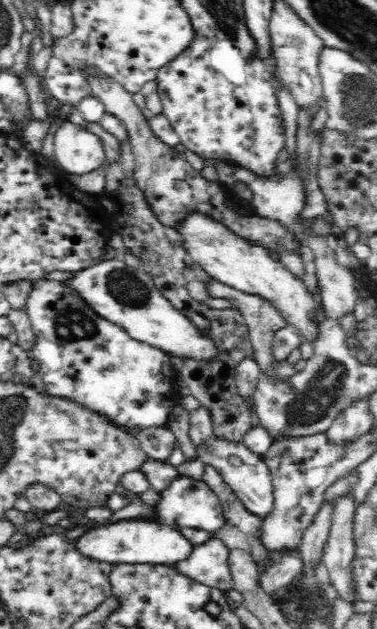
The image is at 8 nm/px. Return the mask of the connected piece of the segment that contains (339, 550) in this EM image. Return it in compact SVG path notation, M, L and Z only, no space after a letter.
M352 493L335 498L333 523L331 523L331 531L325 543L322 559L339 599L346 601L351 608L357 607L357 603L361 601L353 578L352 566L355 553L353 501L355 496Z

